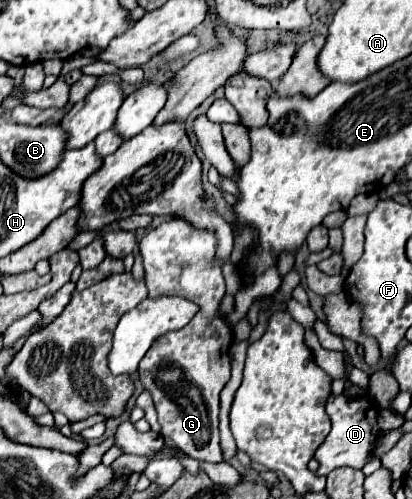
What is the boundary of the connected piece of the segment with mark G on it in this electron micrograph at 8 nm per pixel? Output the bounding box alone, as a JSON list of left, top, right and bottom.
[138,219,234,463]

